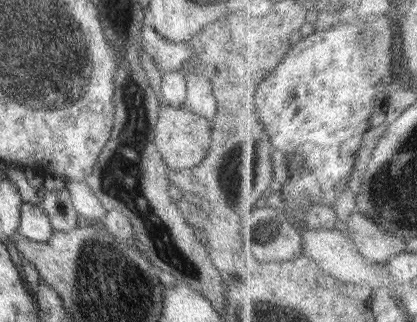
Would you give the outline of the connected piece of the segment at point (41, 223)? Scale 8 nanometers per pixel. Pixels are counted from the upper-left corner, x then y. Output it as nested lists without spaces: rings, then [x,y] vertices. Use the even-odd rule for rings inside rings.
[[[24,203],[17,234],[36,242],[46,242],[52,236],[52,225],[46,212],[33,203]]]

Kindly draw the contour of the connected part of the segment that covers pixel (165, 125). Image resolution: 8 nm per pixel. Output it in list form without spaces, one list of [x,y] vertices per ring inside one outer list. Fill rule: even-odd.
[[[164,102],[160,106],[159,117],[155,126],[154,144],[160,151],[166,164],[173,169],[196,167],[206,156],[211,145],[212,122],[192,112],[185,104],[174,108]]]

